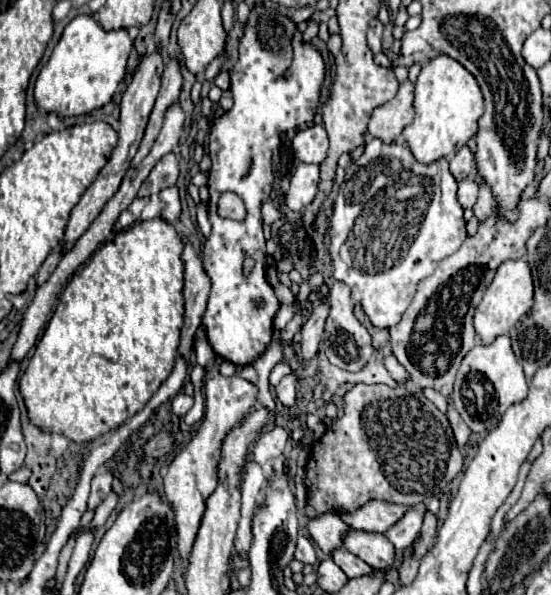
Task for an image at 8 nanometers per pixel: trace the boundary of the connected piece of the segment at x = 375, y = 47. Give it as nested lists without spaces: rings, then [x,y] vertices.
[[[373,19],[369,23],[369,29],[367,29],[367,45],[373,53],[381,53],[383,51],[383,45],[381,45],[381,37],[383,37],[383,25],[379,19]]]

